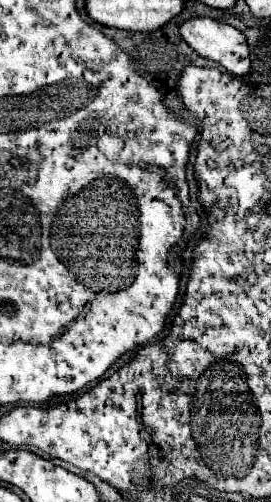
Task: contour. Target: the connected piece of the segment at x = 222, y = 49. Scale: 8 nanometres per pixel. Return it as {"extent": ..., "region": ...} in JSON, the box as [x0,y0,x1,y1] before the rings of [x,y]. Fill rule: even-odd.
{"extent":[179,17,251,75],"region":[[[193,17],[179,23],[181,37],[201,57],[207,57],[233,75],[245,75],[251,67],[249,47],[241,31],[211,17]]]}

